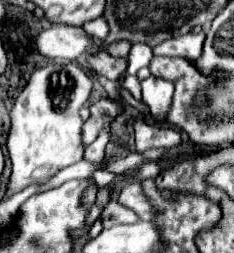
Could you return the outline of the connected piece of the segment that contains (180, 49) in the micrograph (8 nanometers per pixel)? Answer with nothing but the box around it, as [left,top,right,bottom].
[153,34,205,60]

